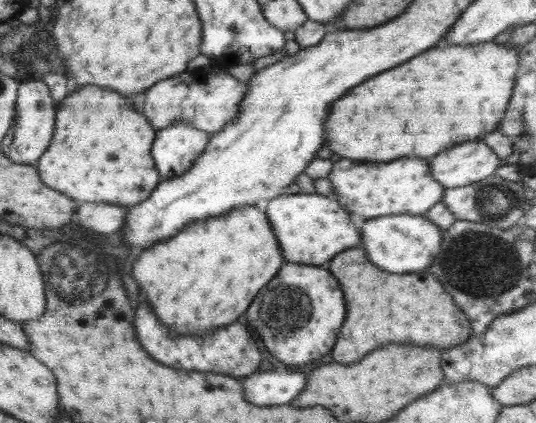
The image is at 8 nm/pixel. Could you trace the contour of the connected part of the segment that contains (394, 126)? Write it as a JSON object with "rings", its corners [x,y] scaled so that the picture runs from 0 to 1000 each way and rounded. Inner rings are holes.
{"rings":[[[920,97],[901,99],[886,106],[819,106],[815,111],[802,111],[793,118],[785,130],[771,135],[767,144],[756,144],[752,154],[737,158],[737,163],[726,163],[718,173],[707,173],[700,182],[692,182],[688,191],[659,206],[647,225],[629,234],[618,267],[606,277],[606,291],[603,291],[603,305],[606,305],[606,348],[614,348],[621,362],[632,362],[636,371],[644,376],[677,376],[677,381],[733,381],[733,376],[744,376],[744,371],[782,371],[804,376],[815,362],[823,359],[823,352],[841,352],[849,343],[860,343],[868,333],[890,333],[901,331],[903,324],[924,310],[927,291],[935,286],[935,279],[942,274],[950,236],[953,234],[953,220],[961,206],[961,163],[966,154],[966,111],[955,106],[931,104]]]}

